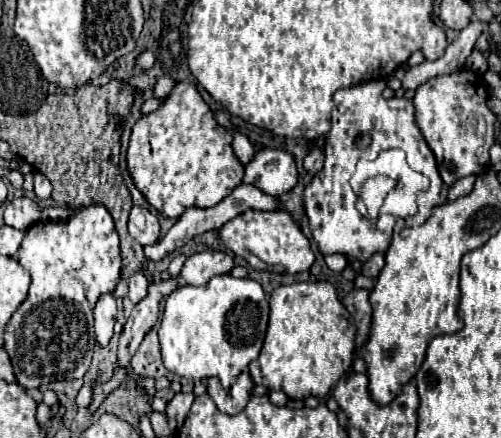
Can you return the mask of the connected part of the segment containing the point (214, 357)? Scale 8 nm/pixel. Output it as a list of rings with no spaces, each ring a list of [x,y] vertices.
[[[231,274],[215,276],[205,286],[181,286],[167,296],[159,344],[167,370],[189,378],[203,380],[219,376],[229,388],[249,362],[259,356],[269,320],[269,304],[261,284],[251,278],[233,278]]]

